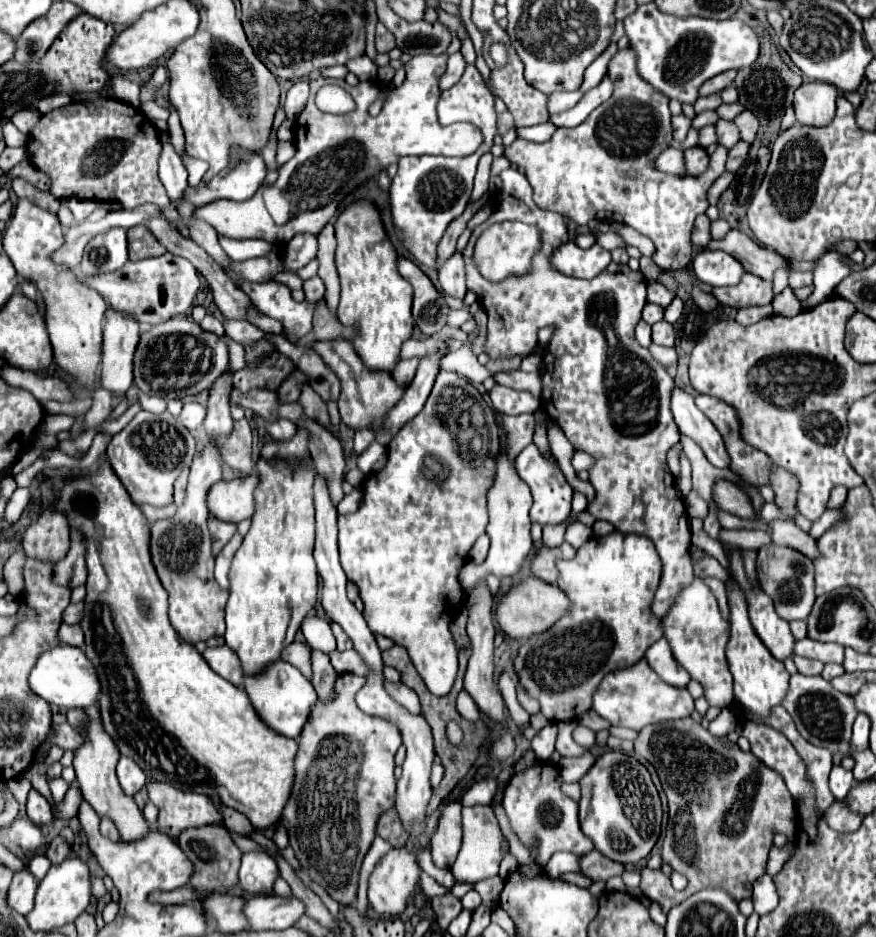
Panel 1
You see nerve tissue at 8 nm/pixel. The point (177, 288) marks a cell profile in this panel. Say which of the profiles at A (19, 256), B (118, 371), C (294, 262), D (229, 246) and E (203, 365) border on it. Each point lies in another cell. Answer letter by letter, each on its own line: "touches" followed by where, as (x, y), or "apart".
A: touches (94, 289)
B: touches (126, 312)
C: apart
D: apart
E: touches (164, 321)

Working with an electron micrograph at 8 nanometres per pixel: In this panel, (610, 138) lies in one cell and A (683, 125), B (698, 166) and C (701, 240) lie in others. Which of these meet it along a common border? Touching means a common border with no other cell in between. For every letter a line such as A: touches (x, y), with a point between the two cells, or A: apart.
A: touches (672, 126)
B: touches (703, 172)
C: touches (692, 228)

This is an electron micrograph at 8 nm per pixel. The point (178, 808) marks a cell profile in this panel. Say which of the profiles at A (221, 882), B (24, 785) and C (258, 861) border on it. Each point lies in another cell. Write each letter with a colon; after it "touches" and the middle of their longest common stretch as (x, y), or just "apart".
A: touches (198, 827)
B: apart
C: apart

